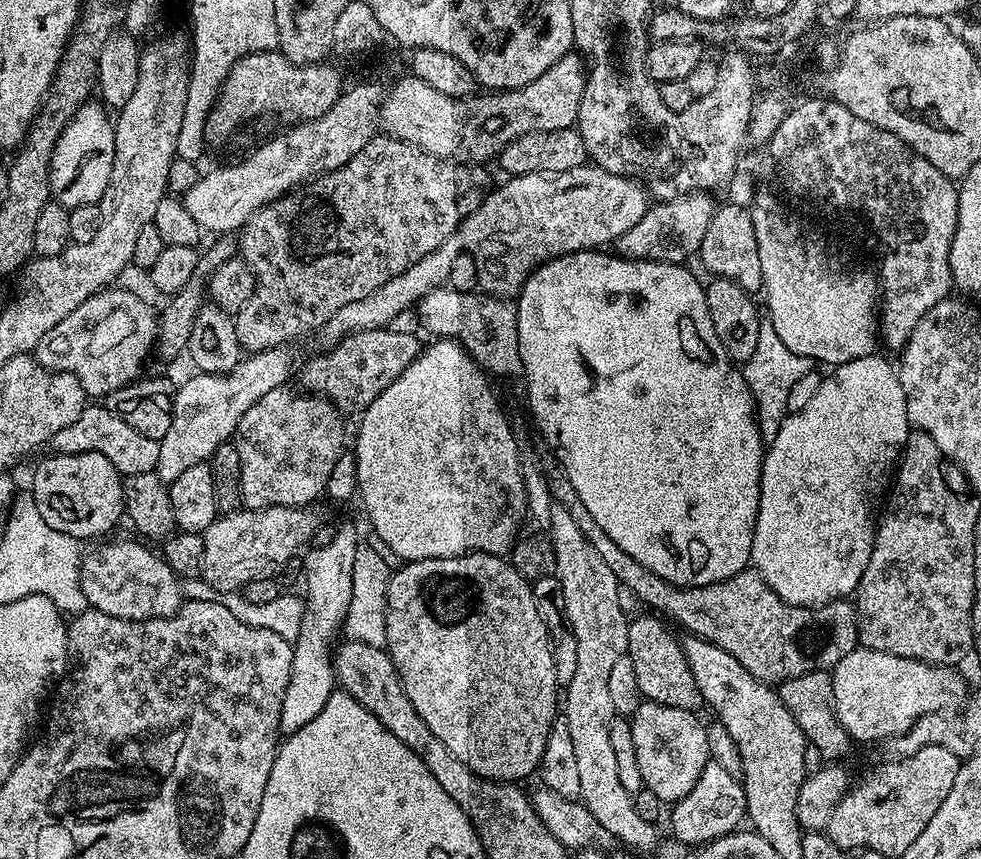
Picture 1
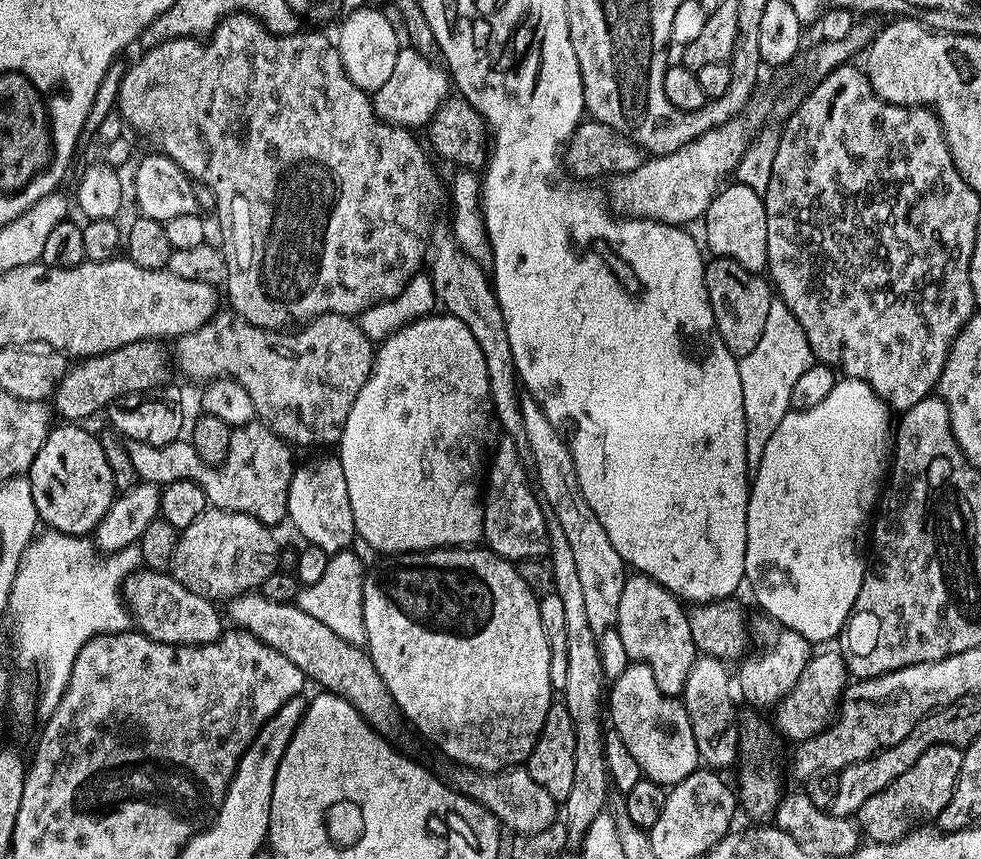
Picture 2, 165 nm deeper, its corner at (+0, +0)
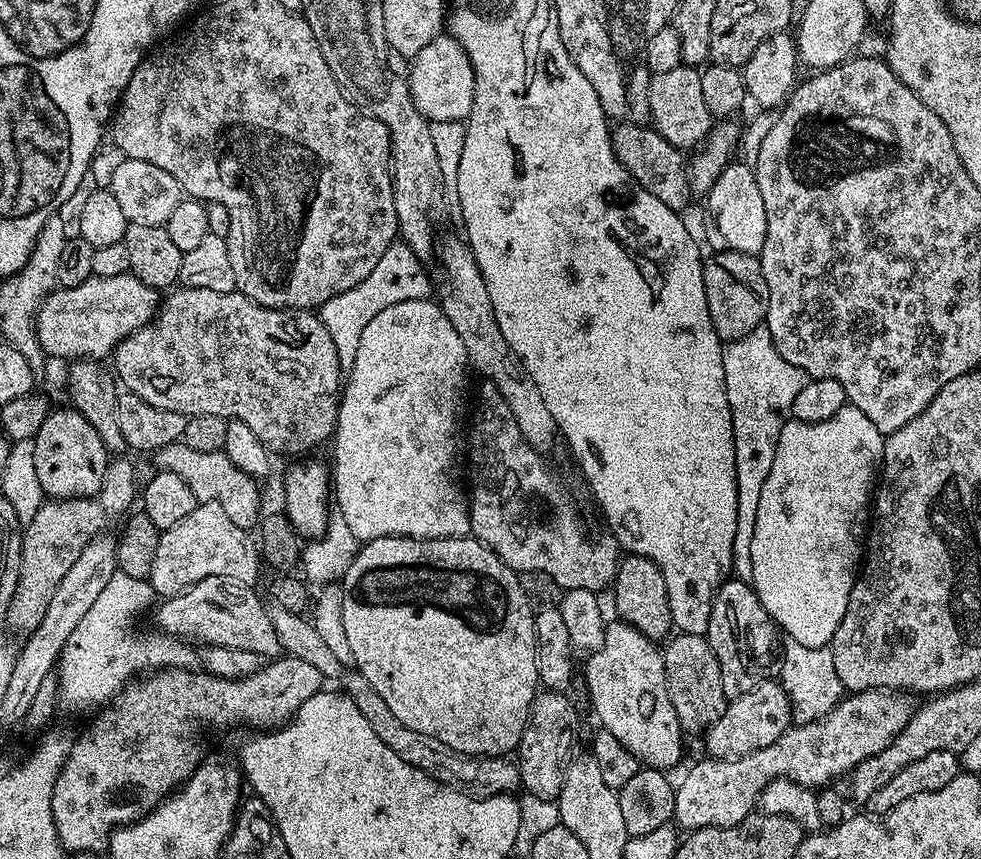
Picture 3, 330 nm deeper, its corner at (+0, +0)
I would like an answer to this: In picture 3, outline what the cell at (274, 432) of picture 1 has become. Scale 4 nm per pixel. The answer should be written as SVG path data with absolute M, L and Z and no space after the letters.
M177 442L160 448L154 453L155 467L161 472L178 474L186 486L190 486L197 504L217 504L226 510L226 518L234 522L234 526L249 530L257 527L261 519L260 488L257 481L250 474L238 470L234 462L222 452L207 452L206 450L193 450L182 442Z

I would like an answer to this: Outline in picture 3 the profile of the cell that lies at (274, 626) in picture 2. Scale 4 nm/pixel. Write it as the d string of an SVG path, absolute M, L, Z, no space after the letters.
M207 576L193 588L187 588L185 592L179 592L177 596L167 597L161 604L164 605L156 616L161 633L169 632L170 635L181 636L184 640L201 640L199 643L204 646L213 644L234 650L250 650L261 658L276 658L281 655L278 634L274 634L274 626L268 617L268 608L260 601L259 594L247 583L233 582L222 576Z

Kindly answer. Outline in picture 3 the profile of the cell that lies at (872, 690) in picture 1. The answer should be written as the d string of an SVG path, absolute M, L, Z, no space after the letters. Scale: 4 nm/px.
M772 678L763 680L761 684L754 686L754 690L729 699L728 709L724 711L722 718L718 718L718 722L714 722L703 733L704 748L708 751L705 753L718 760L733 760L754 750L762 750L762 746L778 742L780 735L788 731L793 720L792 706L782 685Z

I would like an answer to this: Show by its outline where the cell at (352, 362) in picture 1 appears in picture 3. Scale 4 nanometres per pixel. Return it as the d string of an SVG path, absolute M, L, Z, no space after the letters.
M180 286L168 295L163 297L162 303L150 323L145 328L140 328L134 334L130 334L116 348L114 376L127 391L138 394L138 398L150 402L150 406L162 406L162 410L174 410L186 417L198 414L218 414L228 420L246 422L246 426L250 426L250 430L254 430L254 434L258 434L258 442L262 442L269 453L285 452L286 455L292 456L288 458L311 453L308 451L318 447L323 440L331 441L333 439L342 395L342 369L338 350L334 346L334 338L330 338L330 330L326 330L326 326L322 326L319 315L315 311L303 308L267 308L261 304L255 304L238 291L219 292L218 290L198 290Z

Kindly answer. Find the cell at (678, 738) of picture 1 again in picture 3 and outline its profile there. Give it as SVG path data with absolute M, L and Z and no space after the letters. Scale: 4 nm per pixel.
M623 622L609 623L606 627L606 638L596 652L587 657L588 665L583 665L584 684L588 687L588 696L596 707L596 716L600 719L599 727L605 732L614 734L634 758L638 758L646 768L669 770L684 756L684 739L686 733L678 722L678 714L674 714L674 706L670 702L670 694L666 690L666 670L664 654L657 641L646 638L629 624Z

